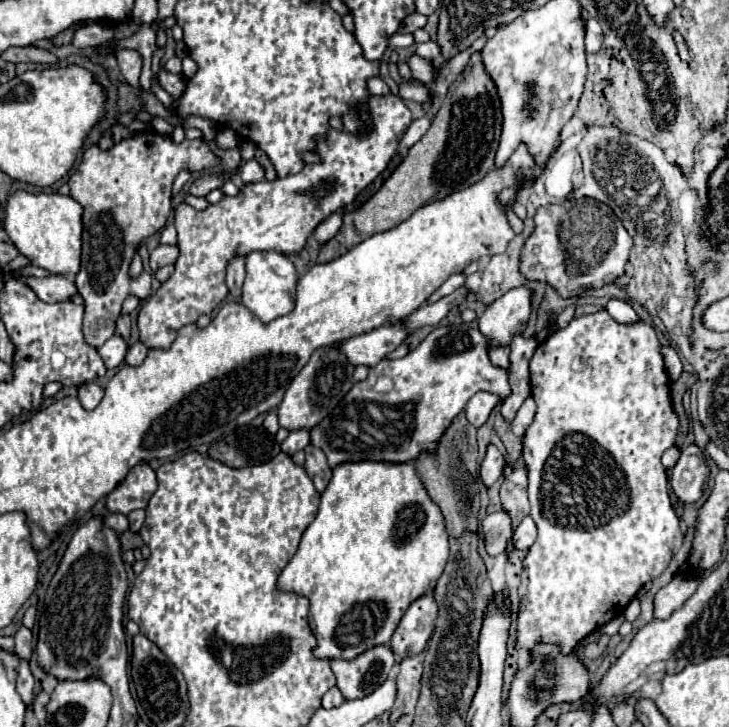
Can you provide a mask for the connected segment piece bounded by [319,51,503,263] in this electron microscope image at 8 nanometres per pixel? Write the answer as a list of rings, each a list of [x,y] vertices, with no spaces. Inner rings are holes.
[[[477,51],[471,55],[467,67],[449,87],[447,97],[443,99],[429,131],[409,149],[405,161],[361,209],[345,213],[339,233],[321,247],[319,261],[327,263],[337,259],[345,255],[353,245],[365,241],[365,237],[389,231],[393,225],[399,225],[401,221],[405,221],[405,217],[409,217],[409,213],[413,213],[413,209],[419,209],[429,201],[437,201],[457,189],[465,189],[479,181],[495,167],[501,125],[503,113],[497,87],[485,71],[481,53]]]

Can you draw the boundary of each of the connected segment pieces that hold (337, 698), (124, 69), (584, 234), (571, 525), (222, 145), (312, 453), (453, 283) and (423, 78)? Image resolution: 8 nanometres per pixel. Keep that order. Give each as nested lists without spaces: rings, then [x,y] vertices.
[[[331,687],[331,689],[323,695],[323,707],[325,707],[325,709],[337,707],[337,705],[341,705],[341,701],[345,701],[345,697],[341,695],[339,687]]]
[[[115,49],[115,57],[123,77],[133,85],[139,87],[139,73],[141,73],[141,57],[137,51],[131,49]]]
[[[591,199],[545,205],[537,209],[535,231],[521,251],[521,273],[525,273],[529,281],[547,281],[561,297],[573,297],[583,289],[609,285],[623,275],[631,245],[631,235],[607,205]]]
[[[597,311],[583,317],[575,317],[565,329],[555,331],[547,341],[543,341],[533,359],[531,359],[531,397],[537,403],[537,413],[533,423],[529,425],[523,437],[523,457],[529,471],[529,503],[531,503],[531,517],[539,529],[537,541],[531,545],[527,557],[523,559],[523,573],[521,573],[521,587],[519,587],[519,615],[517,615],[517,647],[525,647],[531,651],[537,639],[545,643],[557,643],[565,653],[571,653],[575,645],[591,631],[599,629],[603,623],[611,621],[613,617],[621,615],[629,601],[639,593],[639,589],[659,577],[667,565],[671,563],[673,555],[683,545],[683,533],[679,529],[679,517],[671,507],[669,487],[667,487],[667,469],[661,463],[661,455],[665,449],[673,447],[679,419],[673,411],[671,403],[671,379],[665,369],[661,341],[653,329],[653,325],[645,321],[635,321],[629,325],[617,323],[609,313]]]
[[[221,129],[215,137],[215,143],[219,149],[233,149],[237,147],[237,133],[233,133],[231,129]]]
[[[313,445],[305,447],[305,455],[307,455],[305,471],[313,479],[315,489],[321,493],[327,487],[327,483],[331,481],[331,467],[327,463],[327,457],[319,447],[313,447]]]
[[[457,273],[457,275],[451,275],[435,293],[433,293],[433,297],[429,297],[429,303],[433,303],[433,301],[437,301],[437,299],[441,299],[443,295],[449,295],[449,293],[453,293],[457,287],[461,287],[465,283],[465,275],[463,273]]]
[[[417,53],[411,55],[409,59],[409,67],[411,67],[411,73],[413,73],[413,79],[421,81],[421,83],[433,83],[433,65],[429,61],[425,61],[423,57],[419,57]]]

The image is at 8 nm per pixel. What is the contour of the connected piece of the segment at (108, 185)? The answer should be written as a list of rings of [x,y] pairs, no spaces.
[[[143,131],[131,139],[117,143],[109,151],[101,151],[97,145],[91,145],[83,153],[83,163],[77,167],[75,175],[71,175],[69,187],[71,187],[71,197],[79,201],[83,207],[83,259],[81,259],[81,269],[75,277],[75,285],[85,301],[83,337],[91,347],[99,349],[109,337],[113,337],[115,321],[119,319],[121,305],[129,293],[137,295],[139,299],[146,299],[152,294],[151,273],[145,271],[139,275],[139,279],[131,279],[127,269],[141,241],[157,233],[165,225],[171,211],[171,189],[177,173],[183,167],[191,171],[201,171],[213,167],[215,163],[217,159],[203,139],[185,139],[181,145],[177,145],[173,143],[171,137],[159,135],[155,131]]]

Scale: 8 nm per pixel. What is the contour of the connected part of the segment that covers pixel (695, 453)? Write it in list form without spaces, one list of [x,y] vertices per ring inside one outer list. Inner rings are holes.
[[[689,445],[681,451],[677,465],[671,471],[671,487],[683,503],[693,503],[703,495],[703,485],[709,469],[707,461],[697,445]]]

